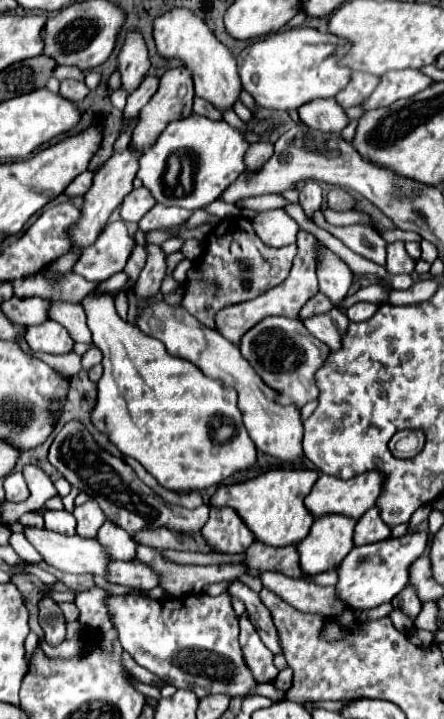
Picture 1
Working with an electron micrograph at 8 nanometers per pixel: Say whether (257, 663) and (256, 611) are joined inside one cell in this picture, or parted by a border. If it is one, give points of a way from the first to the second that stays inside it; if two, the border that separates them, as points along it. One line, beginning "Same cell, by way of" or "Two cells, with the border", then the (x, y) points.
Two cells, with the border (246, 612), (248, 619), (255, 627), (263, 644), (274, 655)

